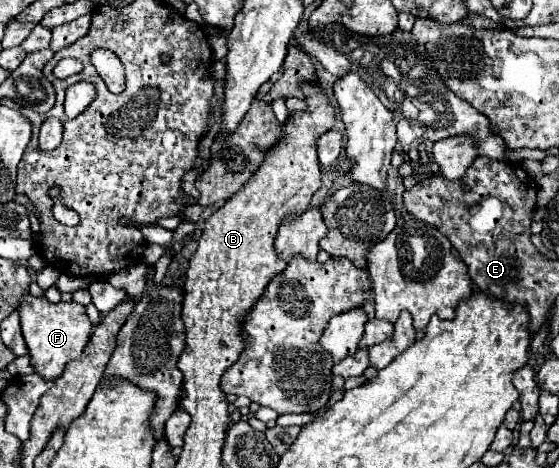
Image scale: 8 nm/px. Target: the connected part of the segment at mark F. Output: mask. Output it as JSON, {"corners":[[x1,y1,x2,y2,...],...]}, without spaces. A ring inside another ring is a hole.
{"corners":[[24,295,18,305,22,335,26,339,32,367,38,375,44,375,44,379,56,379,62,375,68,361,74,361,82,355,82,349,88,343,92,323,88,319,86,307,76,301,58,301,50,303,46,297,34,297]]}

